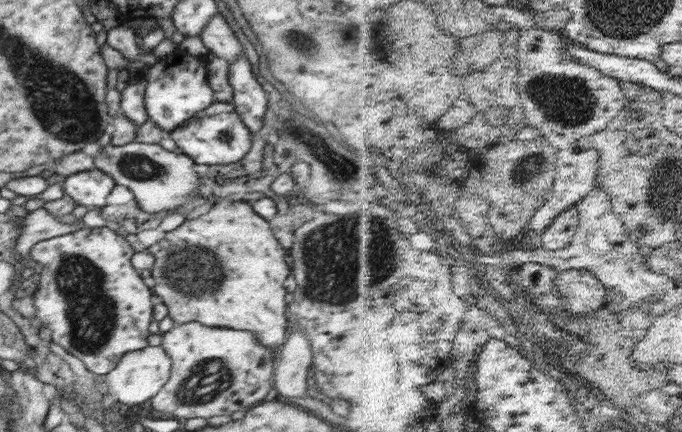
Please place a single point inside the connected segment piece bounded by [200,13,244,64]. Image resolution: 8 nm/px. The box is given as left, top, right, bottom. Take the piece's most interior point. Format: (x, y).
(217, 35)

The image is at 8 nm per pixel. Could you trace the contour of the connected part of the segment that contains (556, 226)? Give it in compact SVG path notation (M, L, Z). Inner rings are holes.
M575 204L566 212L563 212L554 221L554 224L543 234L543 246L546 249L558 250L559 248L568 248L576 232L579 231L581 221L580 209Z

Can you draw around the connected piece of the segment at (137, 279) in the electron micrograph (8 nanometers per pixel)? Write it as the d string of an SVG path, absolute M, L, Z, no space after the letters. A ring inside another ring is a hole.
M84 227L76 232L37 242L30 258L43 265L38 275L38 290L33 294L36 318L50 332L52 342L81 360L96 374L108 374L122 356L148 347L149 326L153 320L152 290L144 284L139 271L132 266L134 248L123 234L108 227Z

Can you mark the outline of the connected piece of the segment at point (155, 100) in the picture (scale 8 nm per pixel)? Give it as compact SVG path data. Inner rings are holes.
M178 48L150 67L144 92L145 109L149 119L153 120L167 136L216 100L209 86L206 64L204 57L195 57Z

